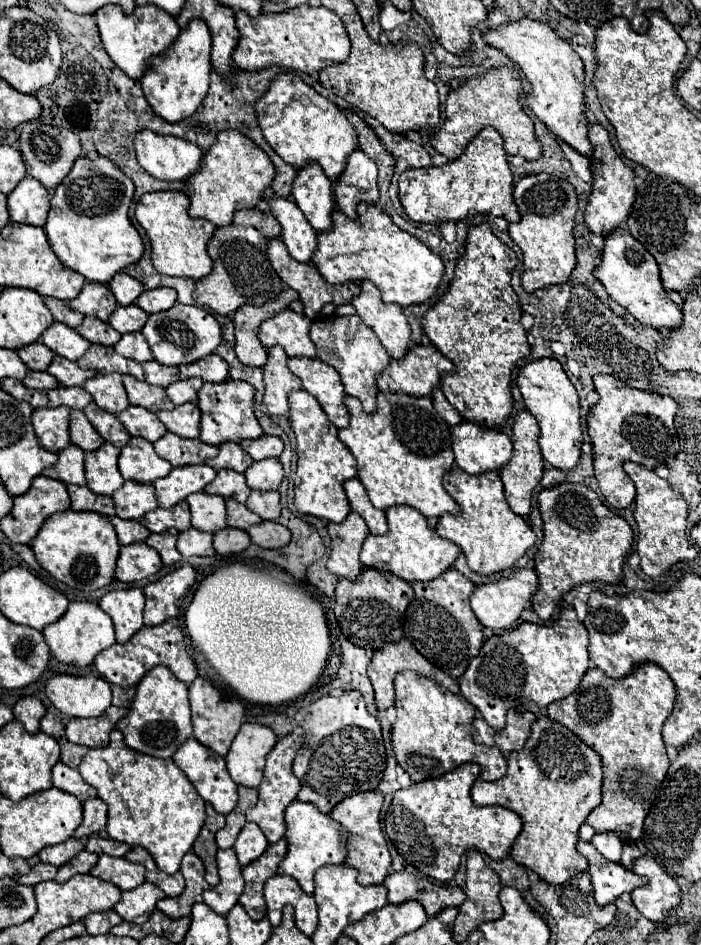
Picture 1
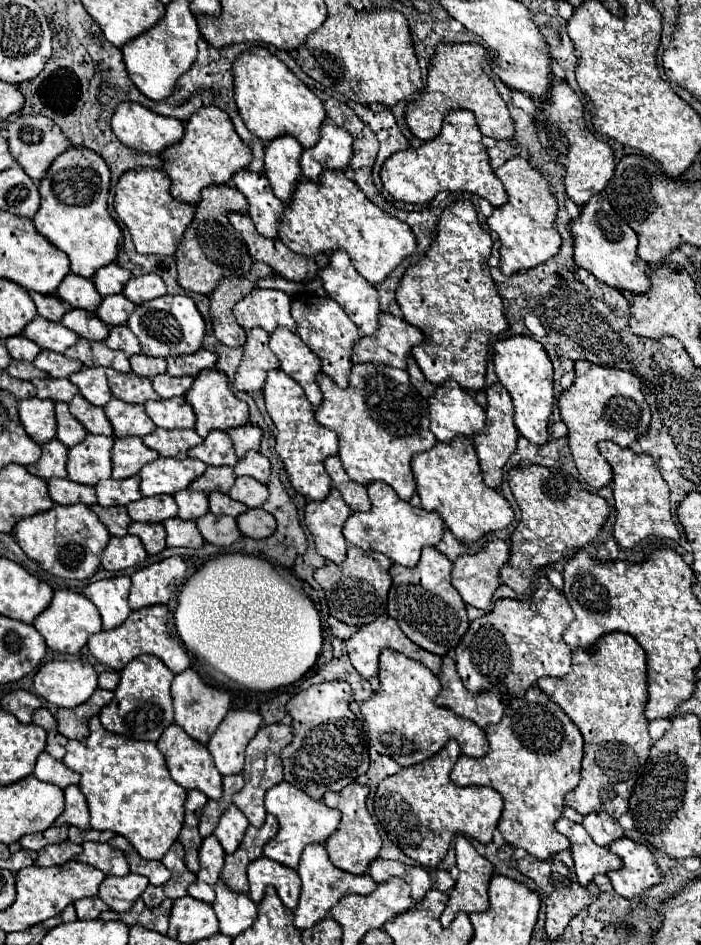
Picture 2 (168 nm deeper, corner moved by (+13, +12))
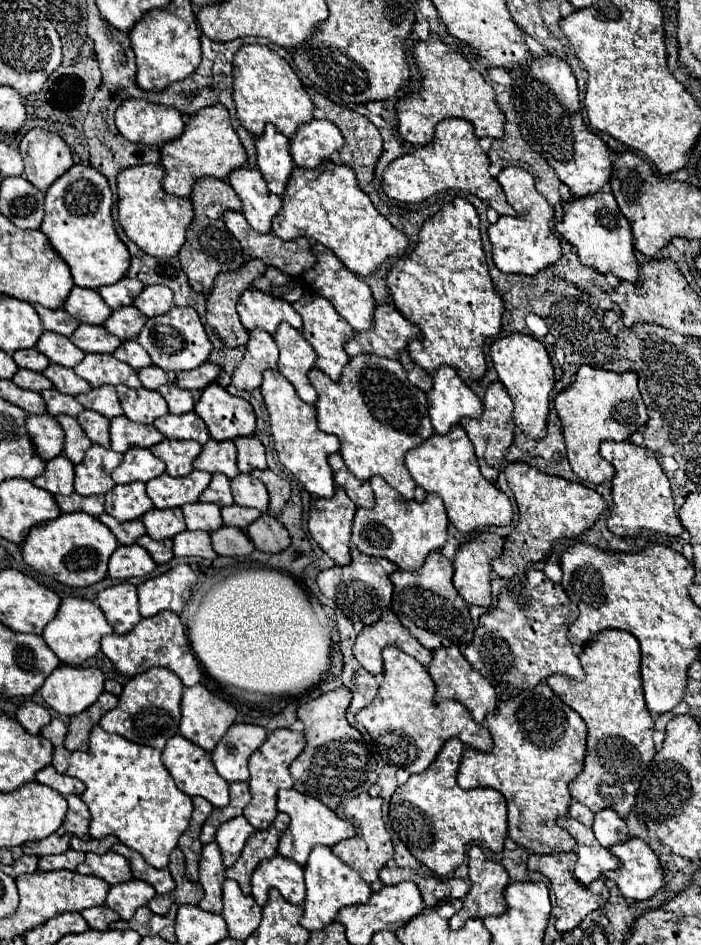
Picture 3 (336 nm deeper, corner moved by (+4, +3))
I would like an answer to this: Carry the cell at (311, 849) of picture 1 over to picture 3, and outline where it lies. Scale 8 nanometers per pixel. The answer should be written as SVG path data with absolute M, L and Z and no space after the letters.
M282 789L282 791L278 791L278 811L286 813L290 817L290 825L288 825L288 829L284 831L284 835L282 835L280 843L278 843L278 855L294 859L302 867L306 865L308 855L310 855L314 845L332 847L338 841L350 839L356 833L356 829L348 821L340 819L322 801L318 801L318 799L310 797L310 795L302 795L296 789Z

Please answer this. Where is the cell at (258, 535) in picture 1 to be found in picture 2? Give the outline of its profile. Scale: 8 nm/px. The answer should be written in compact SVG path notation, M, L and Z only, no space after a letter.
M255 508L255 510L247 510L245 514L241 514L237 518L237 526L239 526L243 536L261 540L261 538L269 538L275 532L277 522L263 508Z

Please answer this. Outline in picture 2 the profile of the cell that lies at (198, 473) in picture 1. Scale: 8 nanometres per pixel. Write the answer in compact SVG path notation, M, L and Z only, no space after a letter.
M157 458L145 464L139 472L141 478L141 494L157 496L157 494L175 494L185 490L195 478L205 472L205 464L193 458L177 460L177 458Z

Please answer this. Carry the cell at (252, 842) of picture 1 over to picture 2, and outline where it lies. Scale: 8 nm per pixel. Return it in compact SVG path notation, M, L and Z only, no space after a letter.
M231 806L231 808L227 808L227 812L223 812L213 834L221 842L223 850L227 854L233 854L237 850L237 846L241 844L247 826L249 826L249 822L243 816L243 812L237 806Z

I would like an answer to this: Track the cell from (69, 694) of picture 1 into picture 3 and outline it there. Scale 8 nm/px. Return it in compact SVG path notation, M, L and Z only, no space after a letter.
M62 665L50 673L44 681L40 693L46 705L60 715L78 715L90 705L104 691L104 675L96 667L80 669Z

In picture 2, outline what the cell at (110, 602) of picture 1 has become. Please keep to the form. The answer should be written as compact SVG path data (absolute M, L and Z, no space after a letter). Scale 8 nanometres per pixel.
M115 576L93 582L83 590L83 594L97 606L103 618L103 630L113 630L121 626L131 614L131 608L127 604L129 586L129 576Z

